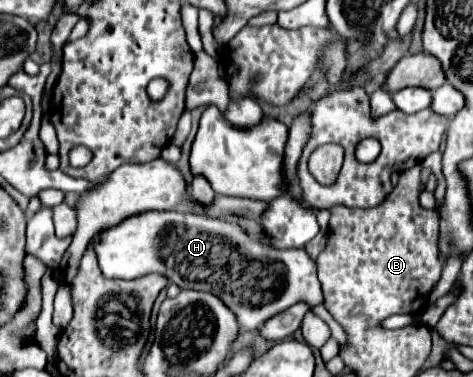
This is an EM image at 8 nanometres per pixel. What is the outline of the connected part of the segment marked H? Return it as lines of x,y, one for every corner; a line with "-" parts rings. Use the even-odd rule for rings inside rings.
177,210
141,212
141,214
125,218
121,224
103,232
101,240
95,244
95,252
97,252
99,268
105,278
133,280
151,272
159,272
159,274
165,274
171,282
175,282
179,288
215,294
217,298
223,300
223,304
227,304
227,308
231,308
241,330
259,330
269,318
287,310
299,300
311,306
323,302
321,284
317,280
317,268
313,260
305,254
305,250
275,248
259,238
249,236
237,222
213,220
213,218
205,218
205,216
197,216
189,212
185,214
-
169,262
175,262
175,268
169,268
167,266

